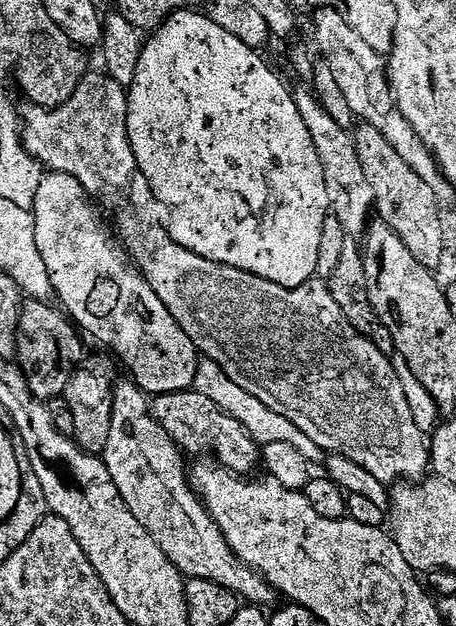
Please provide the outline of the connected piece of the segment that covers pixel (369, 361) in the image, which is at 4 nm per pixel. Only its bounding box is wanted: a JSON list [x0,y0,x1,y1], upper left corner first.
[19,73,431,485]

